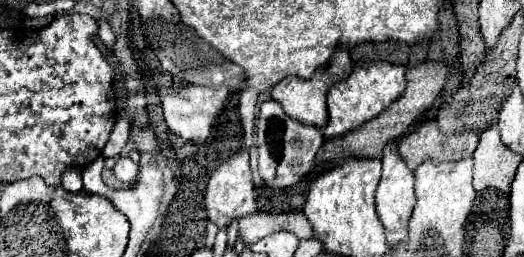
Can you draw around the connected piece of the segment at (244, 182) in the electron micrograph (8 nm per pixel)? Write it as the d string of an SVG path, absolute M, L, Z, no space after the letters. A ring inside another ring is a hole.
M242 148L228 160L224 160L212 174L205 191L204 209L207 218L210 218L218 228L228 226L230 220L248 216L256 212L256 192L254 192L254 182L252 182L252 172L248 164L248 150Z

